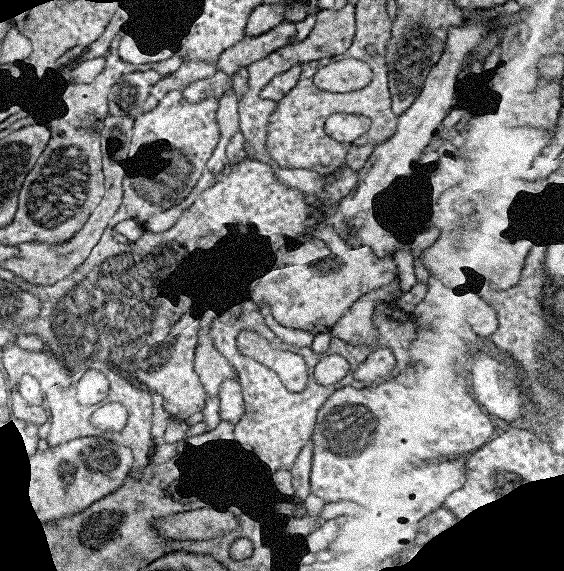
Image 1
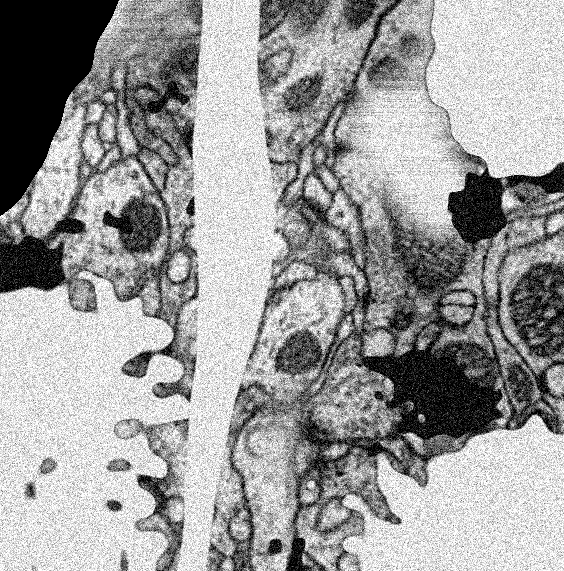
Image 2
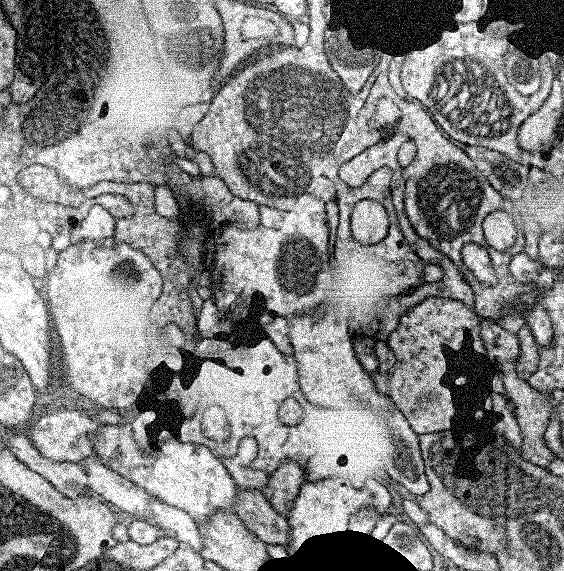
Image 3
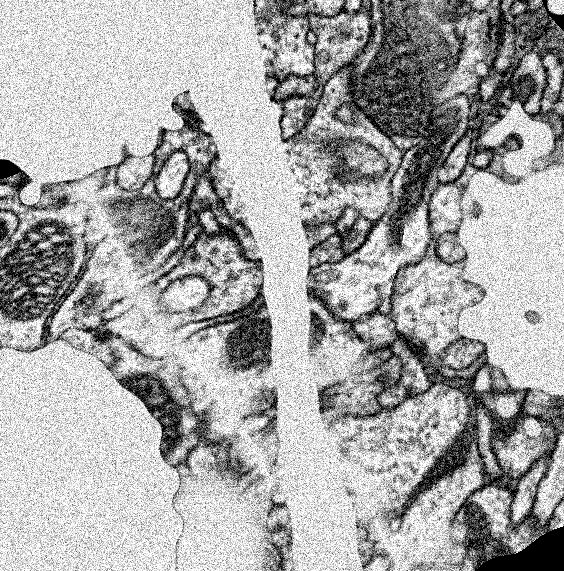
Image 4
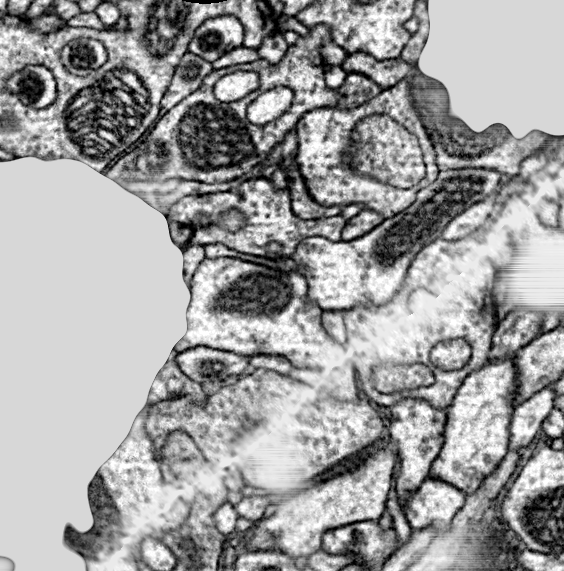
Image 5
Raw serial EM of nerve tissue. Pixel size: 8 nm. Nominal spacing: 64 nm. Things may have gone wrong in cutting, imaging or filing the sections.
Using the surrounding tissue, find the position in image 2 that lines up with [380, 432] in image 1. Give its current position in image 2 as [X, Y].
[116, 240]

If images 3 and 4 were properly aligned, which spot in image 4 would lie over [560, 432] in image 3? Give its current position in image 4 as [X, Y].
[337, 25]

